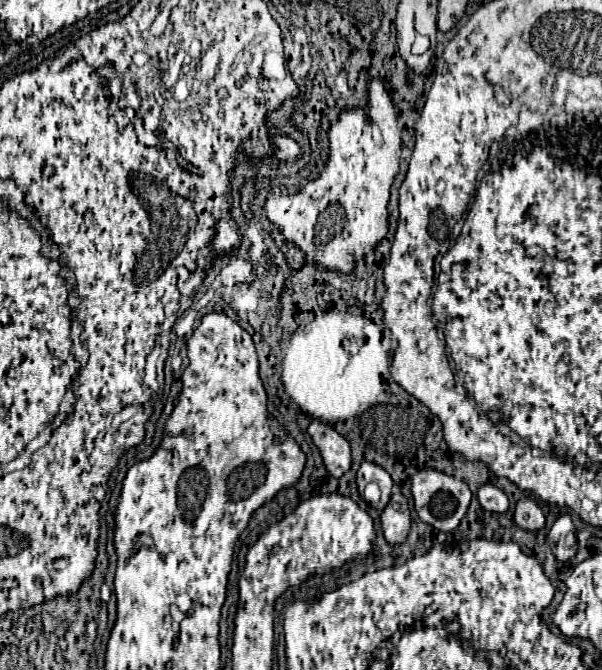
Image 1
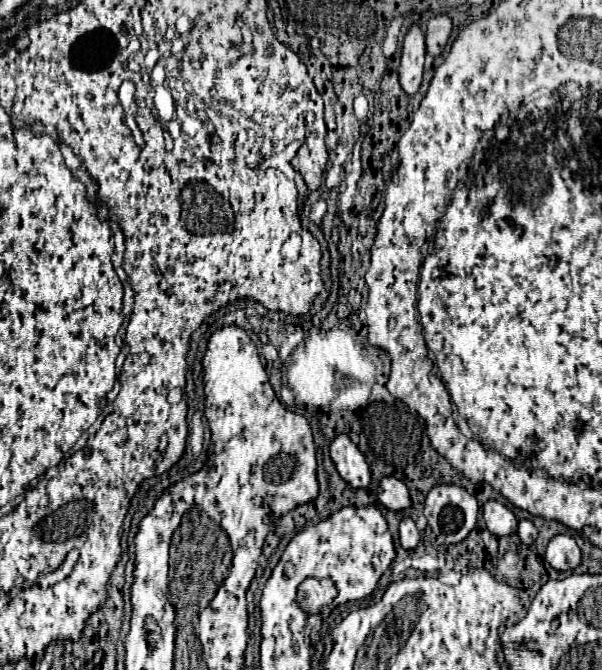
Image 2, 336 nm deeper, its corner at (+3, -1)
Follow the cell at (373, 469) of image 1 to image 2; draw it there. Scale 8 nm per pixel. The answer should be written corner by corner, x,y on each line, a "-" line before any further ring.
383,477
381,479
379,501
391,511
401,511
401,509
411,507
411,497
409,497
407,485
395,477

